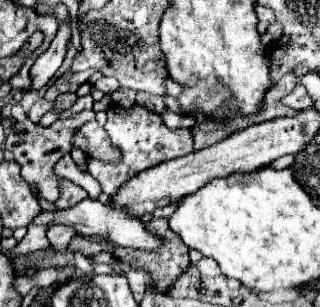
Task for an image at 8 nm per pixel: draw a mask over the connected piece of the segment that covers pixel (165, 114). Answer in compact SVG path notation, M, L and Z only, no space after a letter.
M163 109L161 113L159 113L159 117L163 119L163 123L169 127L169 129L179 129L179 127L189 127L189 125L195 125L197 121L193 121L193 117L185 117L185 115L179 115L179 113L175 113L175 111L171 111L171 109Z

